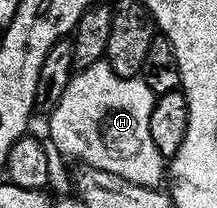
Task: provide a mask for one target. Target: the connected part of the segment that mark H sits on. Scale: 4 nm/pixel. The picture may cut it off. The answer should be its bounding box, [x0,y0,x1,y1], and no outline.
[47,61,166,187]

